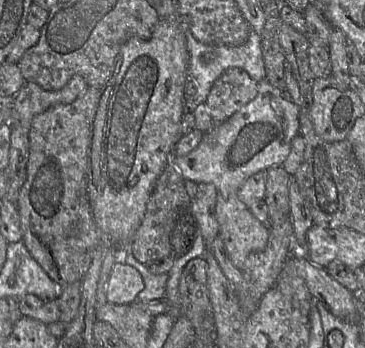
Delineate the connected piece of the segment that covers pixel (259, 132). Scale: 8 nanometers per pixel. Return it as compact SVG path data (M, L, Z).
M268 80L258 82L258 93L254 99L238 110L228 120L218 123L204 134L198 147L185 156L172 155L171 162L179 170L184 180L197 184L211 183L222 195L238 194L241 186L253 174L284 163L291 150L292 139L300 134L300 107L293 101L284 99L277 88Z

